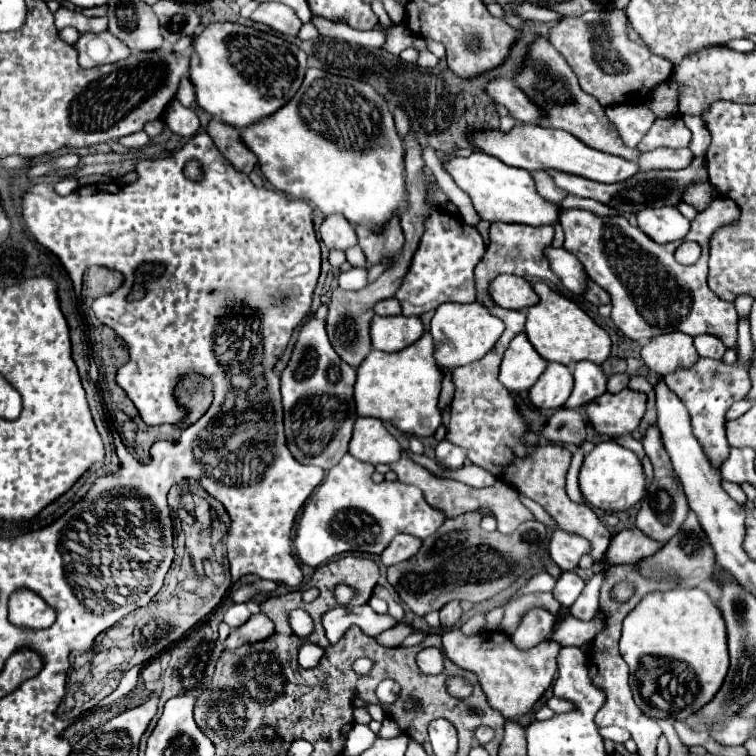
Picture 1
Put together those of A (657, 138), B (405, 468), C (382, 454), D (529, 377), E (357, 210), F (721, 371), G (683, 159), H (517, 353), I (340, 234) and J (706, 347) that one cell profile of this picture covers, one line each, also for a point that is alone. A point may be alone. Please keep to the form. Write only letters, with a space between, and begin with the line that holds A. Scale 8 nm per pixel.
A
B
C
D H
E
F
G
I
J

